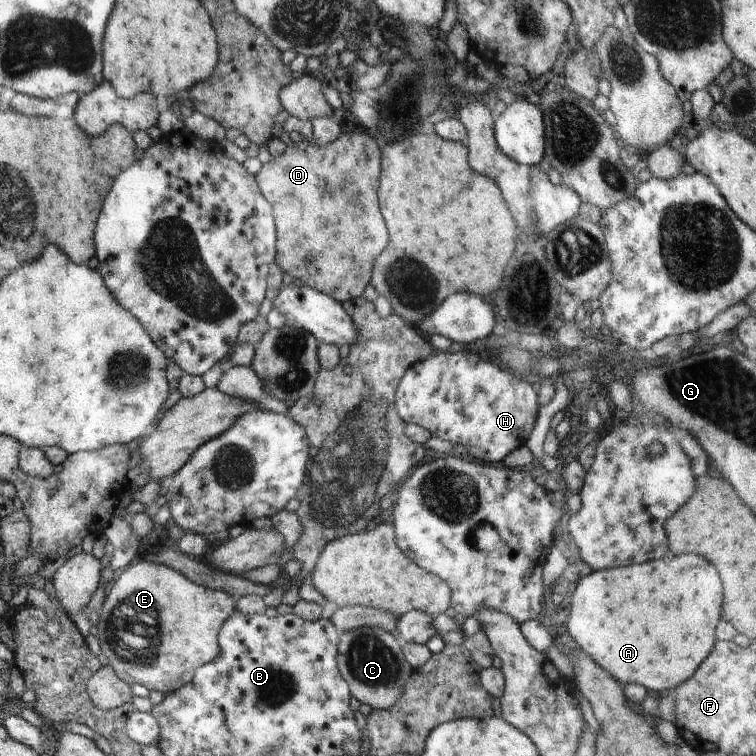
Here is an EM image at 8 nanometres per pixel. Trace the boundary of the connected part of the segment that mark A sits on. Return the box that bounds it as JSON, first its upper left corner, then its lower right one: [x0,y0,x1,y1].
[563,554,722,693]

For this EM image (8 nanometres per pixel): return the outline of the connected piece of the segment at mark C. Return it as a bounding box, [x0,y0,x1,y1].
[336,626,413,709]

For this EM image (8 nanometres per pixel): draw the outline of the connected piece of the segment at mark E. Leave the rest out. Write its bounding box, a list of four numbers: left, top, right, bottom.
[98,559,236,695]

